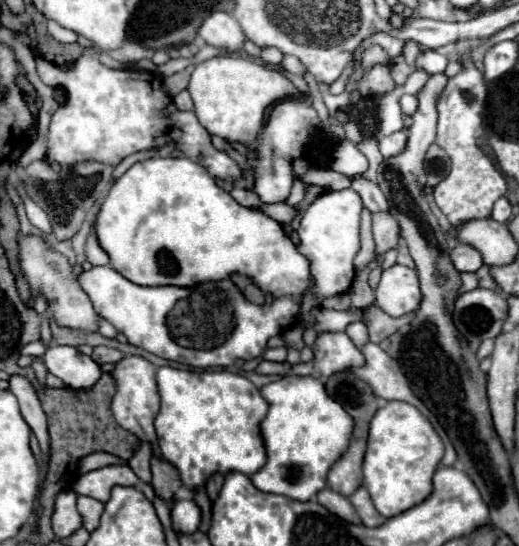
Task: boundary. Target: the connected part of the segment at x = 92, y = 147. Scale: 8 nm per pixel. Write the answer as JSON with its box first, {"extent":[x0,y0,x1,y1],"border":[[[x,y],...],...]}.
{"extent":[46,49,242,191],"border":[[[86,49],[84,55],[74,63],[74,67],[66,69],[62,79],[64,81],[56,81],[56,85],[66,89],[66,101],[52,115],[48,151],[46,151],[46,161],[50,165],[58,163],[60,167],[74,167],[84,161],[100,161],[100,163],[116,167],[124,157],[132,153],[146,151],[152,147],[156,149],[164,145],[174,145],[176,149],[184,153],[184,157],[202,165],[212,177],[222,179],[226,191],[230,191],[234,183],[242,179],[242,169],[236,165],[236,161],[228,153],[218,151],[212,145],[210,133],[198,123],[194,111],[180,111],[174,105],[172,97],[162,91],[162,79],[158,73],[134,71],[134,69],[110,69],[100,63],[98,53],[94,49]]]}

